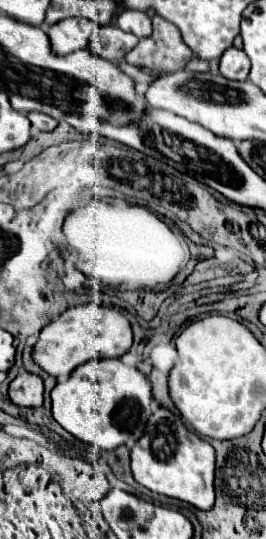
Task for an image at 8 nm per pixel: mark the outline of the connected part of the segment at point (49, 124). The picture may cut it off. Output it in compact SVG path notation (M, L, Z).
M30 112L30 122L36 130L42 130L42 132L52 132L58 126L58 122L54 118L50 118L42 112Z

